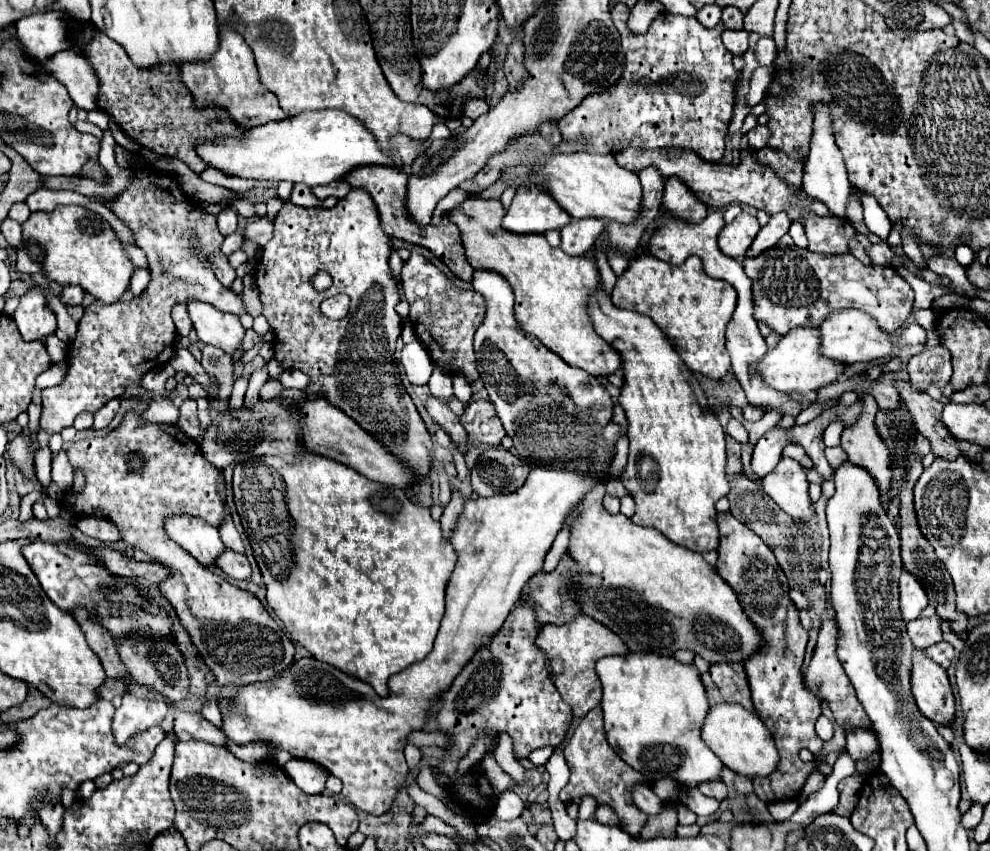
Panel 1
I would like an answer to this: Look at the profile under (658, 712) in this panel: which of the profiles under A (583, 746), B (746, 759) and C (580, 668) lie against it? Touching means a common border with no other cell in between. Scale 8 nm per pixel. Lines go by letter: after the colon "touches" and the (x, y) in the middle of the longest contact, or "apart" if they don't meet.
A: touches (615, 751)
B: touches (707, 743)
C: touches (597, 675)

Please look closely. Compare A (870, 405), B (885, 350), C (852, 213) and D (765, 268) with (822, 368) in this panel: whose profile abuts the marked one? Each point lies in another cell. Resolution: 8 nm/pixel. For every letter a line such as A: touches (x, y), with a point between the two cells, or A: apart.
A: apart
B: touches (823, 353)
C: apart
D: touches (801, 326)

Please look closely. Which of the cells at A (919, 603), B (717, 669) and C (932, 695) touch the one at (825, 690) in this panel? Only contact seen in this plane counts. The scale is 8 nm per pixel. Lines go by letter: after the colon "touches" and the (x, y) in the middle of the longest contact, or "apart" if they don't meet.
A: apart
B: apart
C: apart

